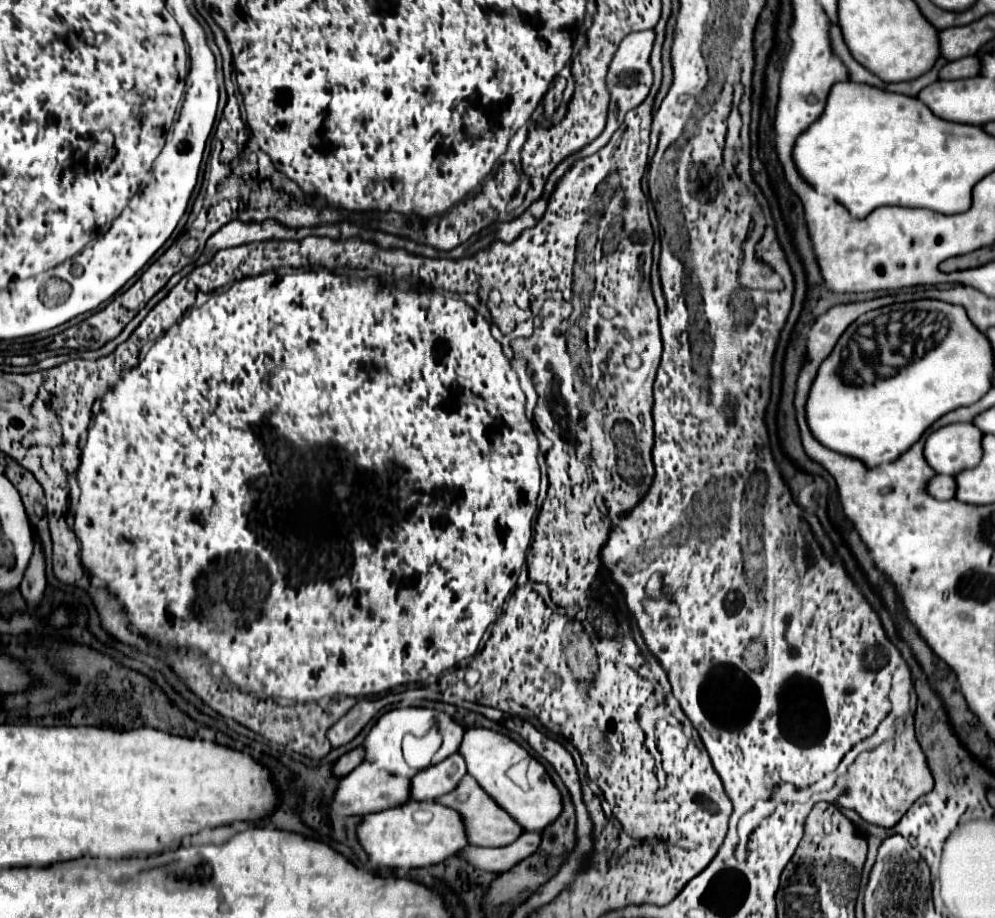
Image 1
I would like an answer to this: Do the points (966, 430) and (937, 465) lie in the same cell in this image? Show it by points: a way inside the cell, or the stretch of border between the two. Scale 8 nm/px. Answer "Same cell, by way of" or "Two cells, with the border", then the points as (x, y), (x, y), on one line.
Same cell, by way of (953, 444)

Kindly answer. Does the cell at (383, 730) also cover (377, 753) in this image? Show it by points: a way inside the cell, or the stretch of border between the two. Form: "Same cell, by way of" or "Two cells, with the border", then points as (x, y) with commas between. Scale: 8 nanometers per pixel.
Same cell, by way of (379, 742)

